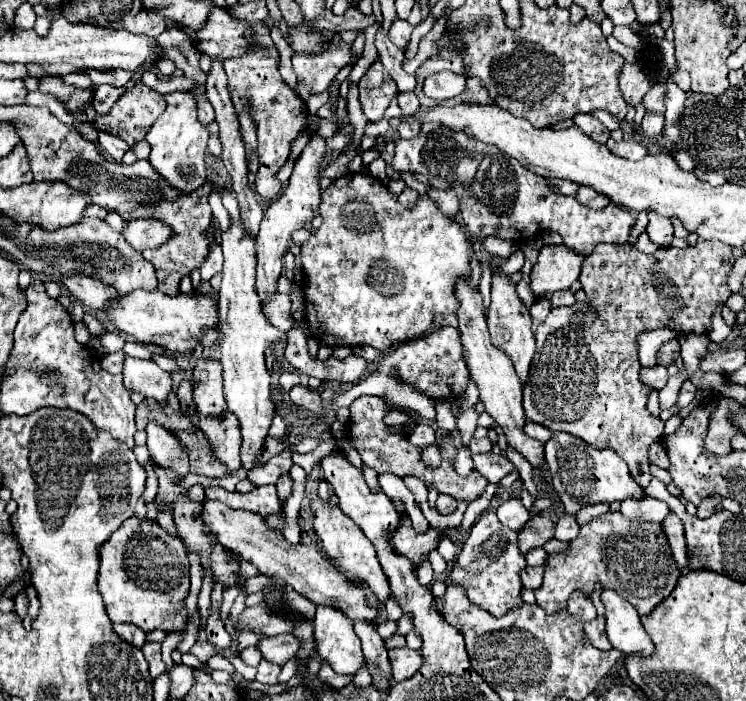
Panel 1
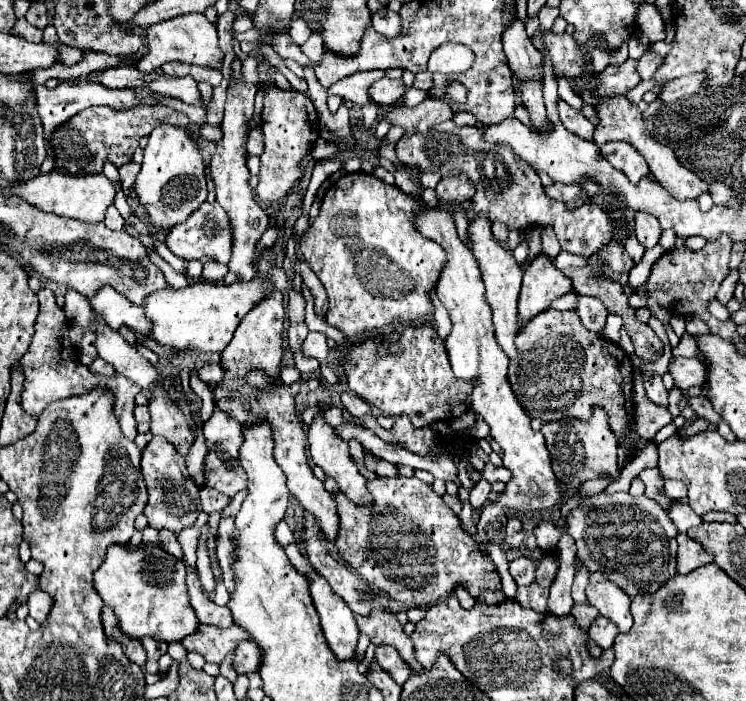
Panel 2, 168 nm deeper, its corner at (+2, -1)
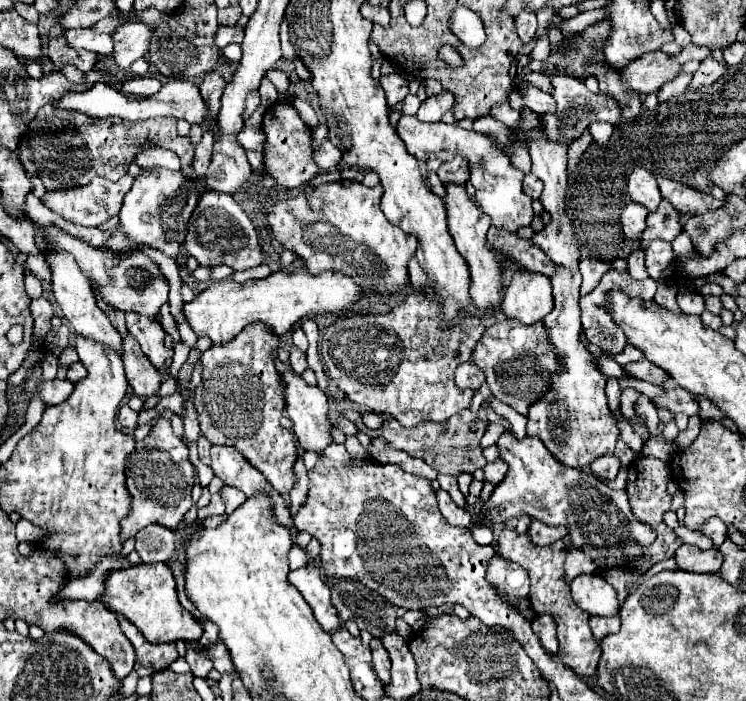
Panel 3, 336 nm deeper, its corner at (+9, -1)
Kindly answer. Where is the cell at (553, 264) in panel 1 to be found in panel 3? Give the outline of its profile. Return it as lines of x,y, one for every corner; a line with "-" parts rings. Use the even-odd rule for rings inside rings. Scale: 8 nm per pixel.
526,269
516,271
506,287
500,309
510,319
534,325
552,309
550,279

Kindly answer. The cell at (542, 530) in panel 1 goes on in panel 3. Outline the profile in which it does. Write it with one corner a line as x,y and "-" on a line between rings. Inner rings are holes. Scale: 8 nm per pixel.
532,521
528,533
534,539
534,545
550,545
558,539
564,539
568,535
568,529
566,527
550,527
542,521

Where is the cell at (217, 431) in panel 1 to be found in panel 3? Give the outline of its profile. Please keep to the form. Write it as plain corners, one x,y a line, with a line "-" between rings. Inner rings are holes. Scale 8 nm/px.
224,487
224,489
220,491
220,495
222,495
224,503
226,503
226,515
234,513
234,511
236,511
244,501
246,501
246,497
242,497
242,491
240,491
240,489

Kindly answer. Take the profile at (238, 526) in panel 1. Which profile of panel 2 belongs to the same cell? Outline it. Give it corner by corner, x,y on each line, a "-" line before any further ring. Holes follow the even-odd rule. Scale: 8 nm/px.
375,607
367,617
355,615
355,619
357,619
359,631
365,633
373,645
395,647
413,671
421,671
419,661
415,661
415,657
413,657
413,643
409,641
401,623
397,621
397,617
391,611
387,611
383,607

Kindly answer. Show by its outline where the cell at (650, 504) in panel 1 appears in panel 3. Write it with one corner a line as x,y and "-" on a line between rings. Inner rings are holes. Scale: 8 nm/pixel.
718,519
708,521
708,523
702,527
702,531
704,531
704,535
708,535
708,537
712,539
712,543
714,543
716,549
720,549
720,545
728,539
726,525
722,525
722,521
718,521

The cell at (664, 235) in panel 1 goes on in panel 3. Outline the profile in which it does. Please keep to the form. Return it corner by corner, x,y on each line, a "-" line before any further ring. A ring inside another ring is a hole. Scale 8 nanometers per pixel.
630,201
624,211
622,211
622,229
624,229
624,235
638,241
642,229
646,229
646,215
648,215
648,209
636,201

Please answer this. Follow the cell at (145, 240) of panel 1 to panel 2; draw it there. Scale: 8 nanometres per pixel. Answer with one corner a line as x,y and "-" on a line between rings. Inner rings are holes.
203,203
195,213
191,213
183,223
177,223
165,231
165,245
177,255
187,261
197,259
201,263
219,261
227,263
231,253
231,237
229,237
229,219
219,203

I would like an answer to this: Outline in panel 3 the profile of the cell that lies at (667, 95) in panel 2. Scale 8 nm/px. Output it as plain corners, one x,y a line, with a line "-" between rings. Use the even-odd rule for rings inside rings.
708,57
700,63
700,69
694,73
694,79
690,83
690,89
700,89
704,85
712,85
716,79
720,79
726,73
726,65
718,63
716,59

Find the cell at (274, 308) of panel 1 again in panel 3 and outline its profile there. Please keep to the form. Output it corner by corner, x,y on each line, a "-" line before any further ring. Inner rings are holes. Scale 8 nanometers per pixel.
292,347
290,349
290,367
294,369
294,373
298,373
298,375
302,375
304,371
306,371
306,355
302,353
302,351
298,351
296,347

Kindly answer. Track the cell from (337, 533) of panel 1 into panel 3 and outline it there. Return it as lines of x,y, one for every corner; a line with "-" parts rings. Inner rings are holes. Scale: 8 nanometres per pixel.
248,325
238,337
226,341
222,345
212,345
208,351
202,353
202,381
194,389
194,407
198,411
200,435
206,437
212,445
234,445
246,461
256,467
268,483
280,493
288,493
296,481
292,473
292,465
298,457
296,451
296,437
292,431
280,427
280,419
284,413
284,393
282,393
282,379
274,367
276,347
280,337
274,333
266,333
264,325

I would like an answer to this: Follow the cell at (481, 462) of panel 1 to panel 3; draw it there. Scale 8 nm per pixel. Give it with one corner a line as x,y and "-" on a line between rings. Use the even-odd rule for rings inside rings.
496,459
494,463
486,463
484,473
486,473
486,481
498,485
498,483
506,477
506,473
508,473
508,465
506,465
506,461

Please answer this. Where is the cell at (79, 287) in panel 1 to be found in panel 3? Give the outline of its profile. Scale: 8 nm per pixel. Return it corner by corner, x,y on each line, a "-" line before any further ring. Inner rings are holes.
130,313
126,315
126,323
128,323
130,335
136,337
136,341
142,347
142,353
150,359
150,363
156,369
160,369
166,363
166,359
172,359
174,351
164,345
166,333
156,319
148,319
138,313

